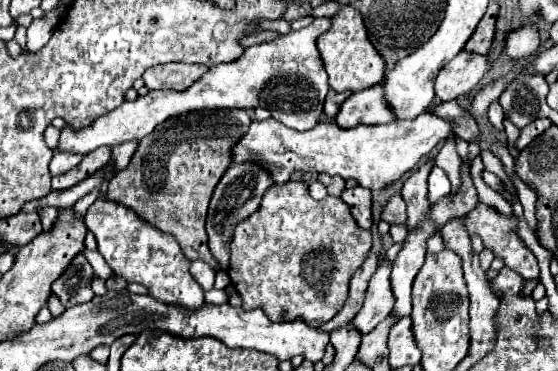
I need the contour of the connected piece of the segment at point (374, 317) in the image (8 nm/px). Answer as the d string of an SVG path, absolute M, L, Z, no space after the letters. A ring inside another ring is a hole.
M382 256L382 262L378 264L378 270L368 282L366 290L366 300L362 310L354 316L354 326L366 334L372 330L378 322L382 322L394 308L394 292L392 292L392 282L390 282L390 272L392 272L392 260Z

